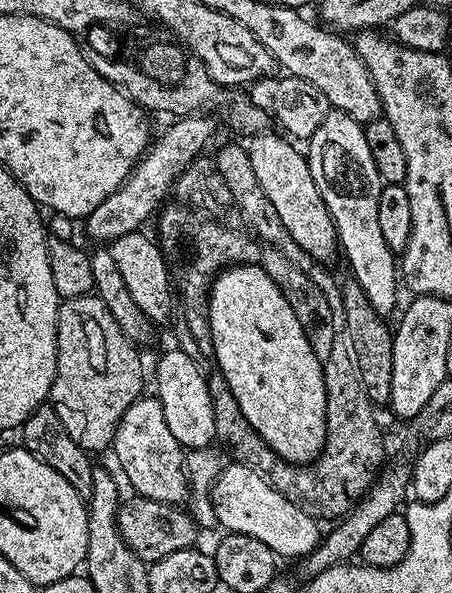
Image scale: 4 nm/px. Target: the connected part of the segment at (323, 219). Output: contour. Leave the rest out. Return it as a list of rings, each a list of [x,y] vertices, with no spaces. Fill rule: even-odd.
[[[259,134],[249,142],[247,155],[253,164],[253,172],[257,180],[261,180],[265,196],[269,196],[273,208],[277,208],[281,224],[289,228],[289,236],[293,236],[293,240],[297,240],[297,244],[301,244],[316,262],[330,263],[330,258],[340,249],[333,216],[329,214],[329,208],[325,208],[321,192],[317,192],[317,184],[313,184],[313,172],[309,172],[304,151],[300,147],[298,150],[294,141],[275,134]]]

